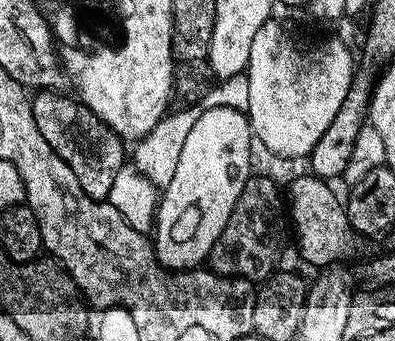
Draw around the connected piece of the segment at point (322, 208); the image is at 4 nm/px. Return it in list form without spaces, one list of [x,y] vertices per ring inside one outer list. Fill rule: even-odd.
[[[306,175],[307,177],[295,177],[291,181],[291,205],[289,201],[289,221],[295,225],[295,237],[299,240],[299,253],[311,265],[323,265],[319,267],[327,267],[332,264],[334,257],[339,257],[347,249],[347,244],[353,238],[353,230],[351,224],[347,222],[347,210],[337,198],[331,194],[331,189],[326,180],[322,177],[314,175]]]

